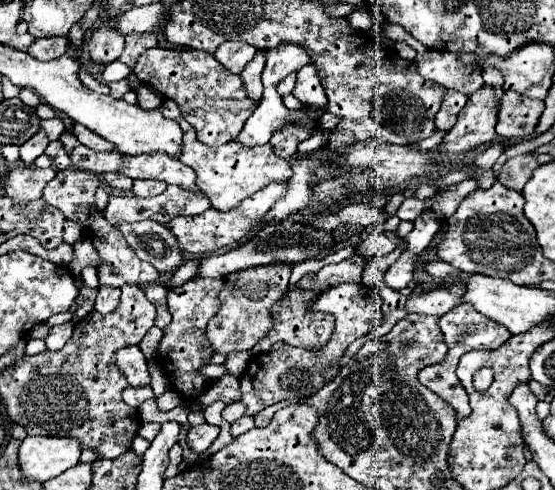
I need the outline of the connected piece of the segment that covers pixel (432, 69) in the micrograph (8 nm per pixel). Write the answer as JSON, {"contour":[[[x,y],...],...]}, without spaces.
{"contour":[[[430,51],[424,57],[416,57],[416,67],[424,79],[432,79],[442,87],[466,93],[466,97],[484,85],[480,69],[462,65],[458,57],[448,51]]]}

